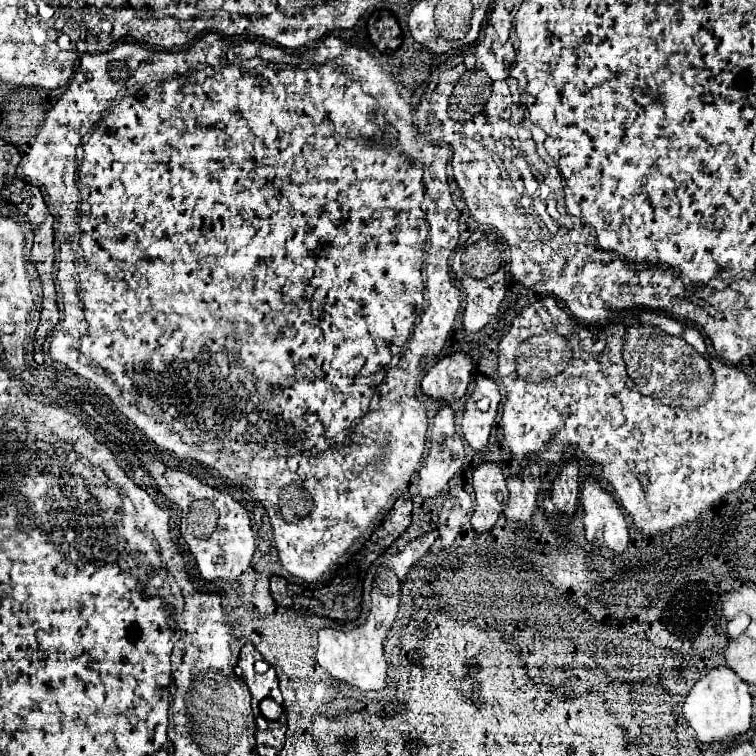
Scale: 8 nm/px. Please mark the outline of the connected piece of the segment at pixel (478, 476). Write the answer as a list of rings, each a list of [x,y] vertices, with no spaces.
[[[480,463],[474,469],[474,493],[476,507],[472,515],[472,527],[478,533],[490,531],[508,501],[508,489],[504,481],[502,467],[498,463]]]

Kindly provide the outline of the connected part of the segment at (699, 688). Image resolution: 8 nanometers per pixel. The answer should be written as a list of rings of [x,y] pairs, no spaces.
[[[726,663],[710,667],[708,673],[702,675],[688,693],[684,709],[690,709],[688,725],[692,725],[702,743],[730,743],[734,737],[750,729],[752,699],[748,693],[748,683],[732,673]]]

